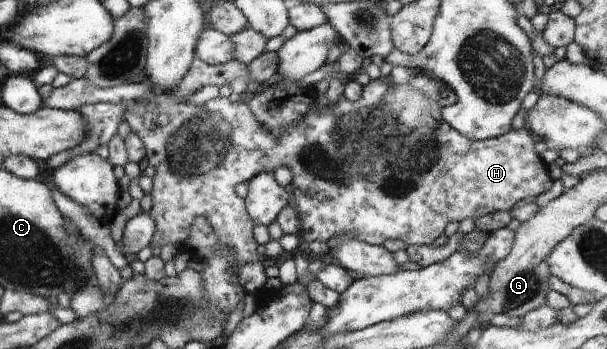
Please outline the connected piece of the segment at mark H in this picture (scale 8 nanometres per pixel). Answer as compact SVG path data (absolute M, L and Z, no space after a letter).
M394 66L389 75L381 76L379 79L371 80L365 87L362 97L357 101L350 101L345 96L342 96L336 104L327 104L322 100L322 106L314 108L305 117L304 121L299 126L290 127L280 136L274 136L270 131L267 131L253 115L249 109L246 101L239 102L230 101L225 96L217 96L208 102L197 105L191 103L188 99L177 100L173 94L155 91L151 85L145 81L141 83L119 84L111 87L97 87L91 80L87 78L74 78L71 82L60 88L53 88L49 96L42 100L42 106L48 108L55 108L58 110L78 110L79 107L85 104L94 104L97 102L105 102L112 104L119 104L124 106L124 120L130 125L131 129L141 138L146 149L146 157L144 164L151 165L155 168L155 176L152 178L153 188L150 192L152 208L148 211L150 216L154 219L156 230L152 237L150 247L163 247L164 245L173 245L179 253L191 252L190 247L190 227L196 218L200 216L205 218L206 222L214 229L218 239L218 252L209 254L206 259L201 257L199 260L193 258L192 265L195 265L202 275L202 286L206 295L206 303L211 312L216 312L221 316L227 316L229 313L243 302L245 291L240 286L238 280L238 273L240 267L246 263L255 263L262 261L262 258L257 254L257 247L259 244L255 241L253 228L253 220L249 217L247 208L245 207L245 200L235 193L235 186L241 182L248 182L254 175L265 170L273 170L280 165L286 165L293 172L293 181L290 187L293 193L293 201L296 212L299 216L300 230L298 235L301 239L312 242L320 241L327 243L333 235L347 231L349 233L360 235L360 239L368 244L383 245L385 239L401 239L405 243L417 245L432 245L433 241L444 233L447 223L450 221L461 221L463 219L479 219L479 217L493 212L509 212L510 209L521 199L525 197L539 196L541 193L551 189L553 180L549 177L547 164L541 159L541 156L535 152L534 142L529 135L529 131L524 127L519 130L513 128L506 134L500 135L496 138L487 138L484 140L472 140L464 135L461 135L457 130L454 130L450 125L444 122L442 118L442 109L449 106L456 100L456 93L453 88L440 79L433 78L421 70L414 70L405 66Z

